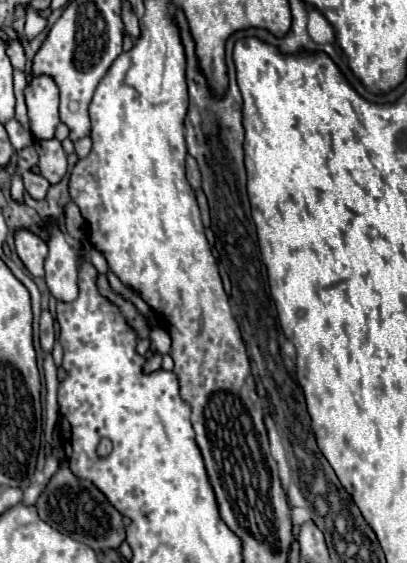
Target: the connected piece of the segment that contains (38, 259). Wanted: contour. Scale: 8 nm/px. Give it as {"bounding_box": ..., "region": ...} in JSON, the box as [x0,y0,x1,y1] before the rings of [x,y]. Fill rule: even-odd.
{"bounding_box":[16,230,48,276],"region":[[[20,230],[16,234],[16,252],[32,276],[44,276],[44,258],[48,254],[48,246],[40,236]]]}

